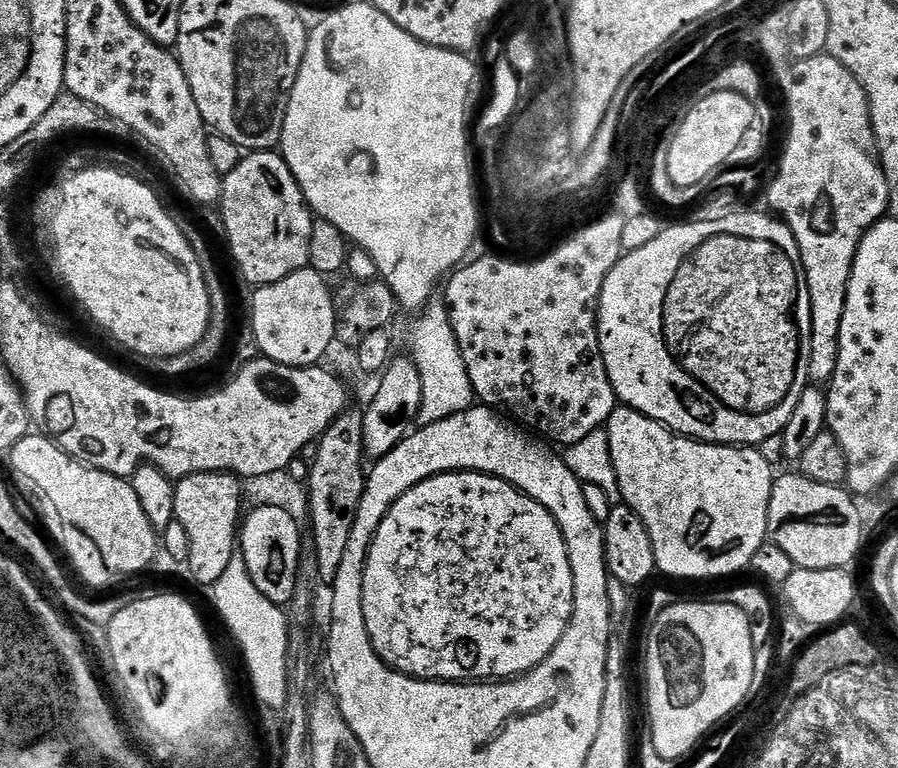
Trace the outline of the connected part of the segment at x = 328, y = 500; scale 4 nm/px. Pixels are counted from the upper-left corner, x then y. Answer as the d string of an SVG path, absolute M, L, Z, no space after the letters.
M349 407L324 431L319 439L317 460L310 465L306 487L310 509L310 539L316 547L320 584L331 586L336 581L338 566L350 542L350 529L354 526L354 514L358 514L358 502L364 493L366 457L362 446L362 422L364 413L358 407Z

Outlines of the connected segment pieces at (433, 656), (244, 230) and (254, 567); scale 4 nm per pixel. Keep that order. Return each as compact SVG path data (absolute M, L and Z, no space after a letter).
M443 472L440 476L430 478L418 486L406 490L406 494L402 494L402 498L398 498L398 502L394 502L394 506L386 514L386 518L382 518L382 526L378 526L378 534L372 539L372 545L368 551L368 561L366 562L366 570L364 571L364 585L362 586L362 606L364 607L364 621L366 622L366 630L368 631L372 648L380 655L380 659L389 668L395 668L397 672L403 672L406 676L414 676L417 680L503 682L523 676L524 673L534 670L552 653L554 646L558 646L558 642L562 638L562 634L566 632L566 626L572 617L572 610L574 608L574 574L570 570L570 558L568 557L562 530L558 530L558 522L554 522L554 518L550 514L550 510L546 510L546 506L534 502L534 498L522 494L517 488L510 486L510 482L506 482L497 476L487 476L481 472Z
M249 151L241 158L234 170L223 177L219 207L224 208L224 228L228 231L228 244L232 247L232 256L236 259L241 274L252 286L273 284L307 265L314 213L304 201L298 182L279 151Z
M277 506L253 507L252 513L245 515L238 532L238 552L243 556L250 578L270 602L286 606L292 601L296 589L296 575L300 561L301 525L285 510Z

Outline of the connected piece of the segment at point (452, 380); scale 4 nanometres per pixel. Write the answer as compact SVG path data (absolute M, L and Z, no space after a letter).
M433 299L419 313L418 319L420 321L412 328L412 349L410 349L410 355L413 362L418 366L418 374L422 374L422 406L420 407L419 423L426 425L442 422L442 418L450 418L454 414L465 412L468 408L473 407L474 393L470 382L470 374L466 370L466 362L460 353L460 347L456 341L456 335L448 317L448 309L443 299Z

